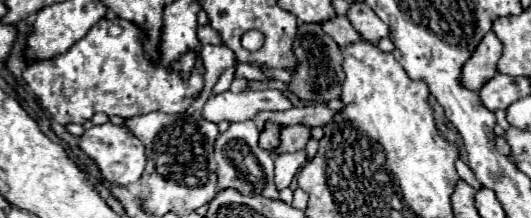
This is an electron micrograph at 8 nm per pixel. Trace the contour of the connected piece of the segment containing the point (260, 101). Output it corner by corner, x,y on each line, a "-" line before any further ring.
244,90
240,94
224,92
208,98
202,110
202,118
216,124
222,120
244,122
254,118
258,110
284,110
290,106
290,100
278,90

